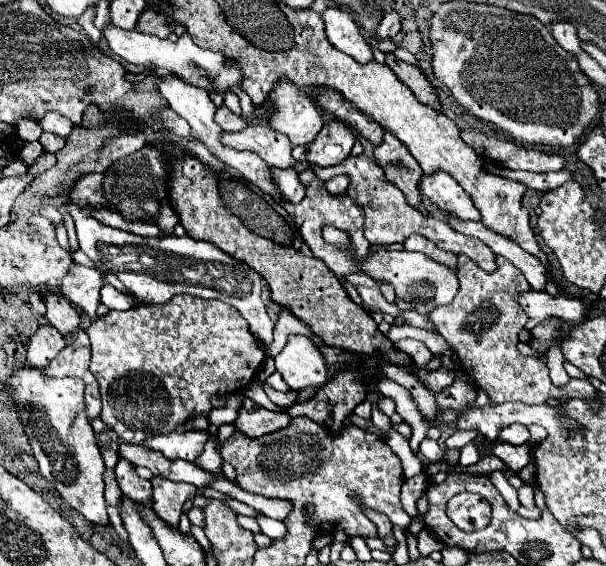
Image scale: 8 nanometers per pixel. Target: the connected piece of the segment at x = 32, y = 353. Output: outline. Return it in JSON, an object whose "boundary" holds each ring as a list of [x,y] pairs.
{"boundary":[[[42,325],[28,343],[28,367],[42,369],[46,367],[66,345],[66,337],[62,337],[52,325]]]}

